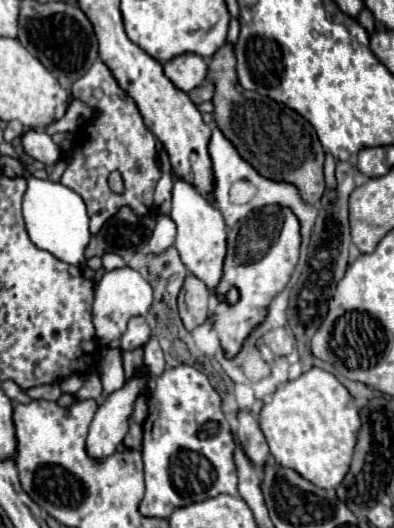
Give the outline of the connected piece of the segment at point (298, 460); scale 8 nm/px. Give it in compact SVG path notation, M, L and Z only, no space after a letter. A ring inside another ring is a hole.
M312 367L298 379L288 381L280 389L276 389L276 393L270 397L270 401L264 403L260 411L260 427L276 463L280 463L282 467L296 469L304 479L322 489L336 489L348 473L360 425L360 409L356 407L348 389L332 373L320 367Z

